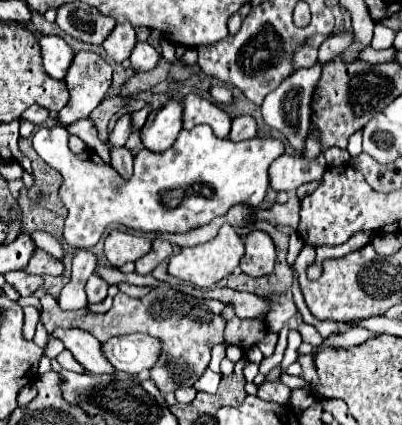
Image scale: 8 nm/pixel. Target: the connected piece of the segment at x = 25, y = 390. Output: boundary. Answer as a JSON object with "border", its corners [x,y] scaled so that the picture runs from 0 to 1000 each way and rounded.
{"border":[[[67,904],[60,908],[42,934],[47,958],[65,955],[75,948],[95,927],[90,911],[82,904]]]}

